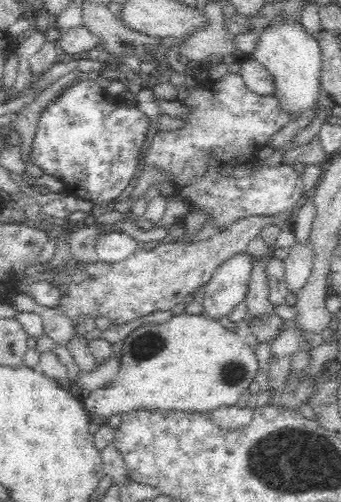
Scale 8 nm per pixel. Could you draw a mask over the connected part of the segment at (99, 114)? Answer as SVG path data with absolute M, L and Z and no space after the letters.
M95 77L73 85L63 95L59 95L41 115L37 125L37 135L33 141L31 161L43 173L55 175L63 179L65 193L75 195L77 199L93 201L95 205L113 205L115 199L125 191L135 171L139 169L139 153L149 147L149 139L155 131L153 121L137 109L137 105L129 105L123 97L113 97L97 85Z

